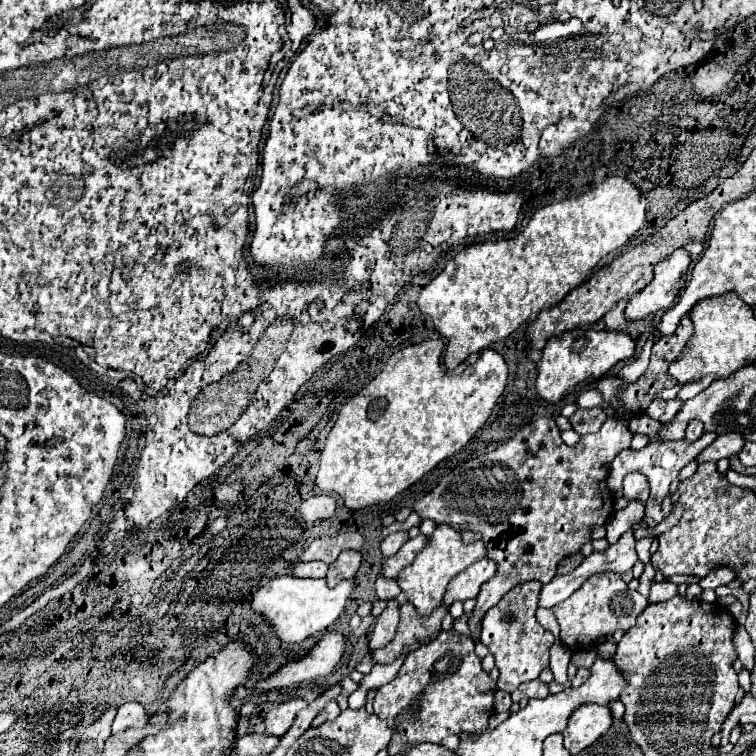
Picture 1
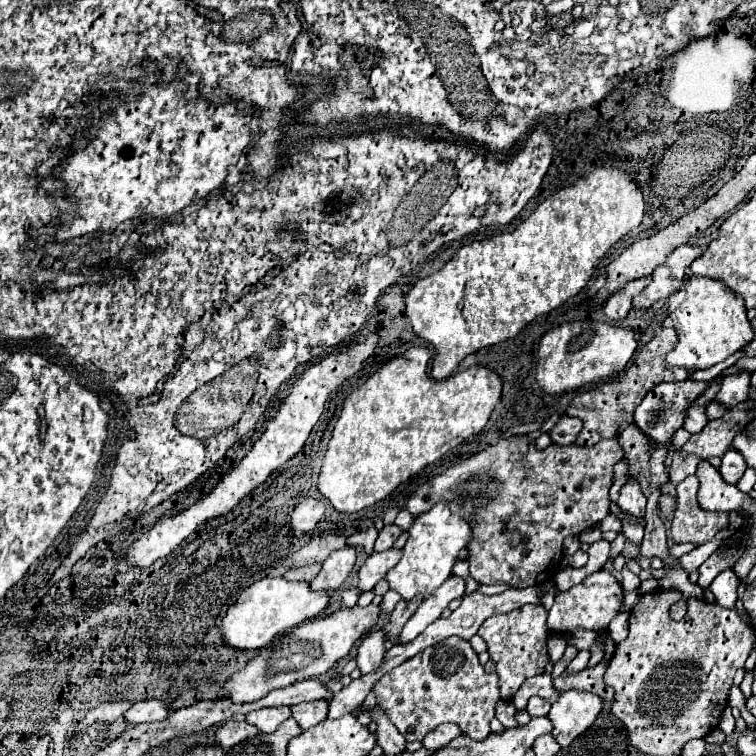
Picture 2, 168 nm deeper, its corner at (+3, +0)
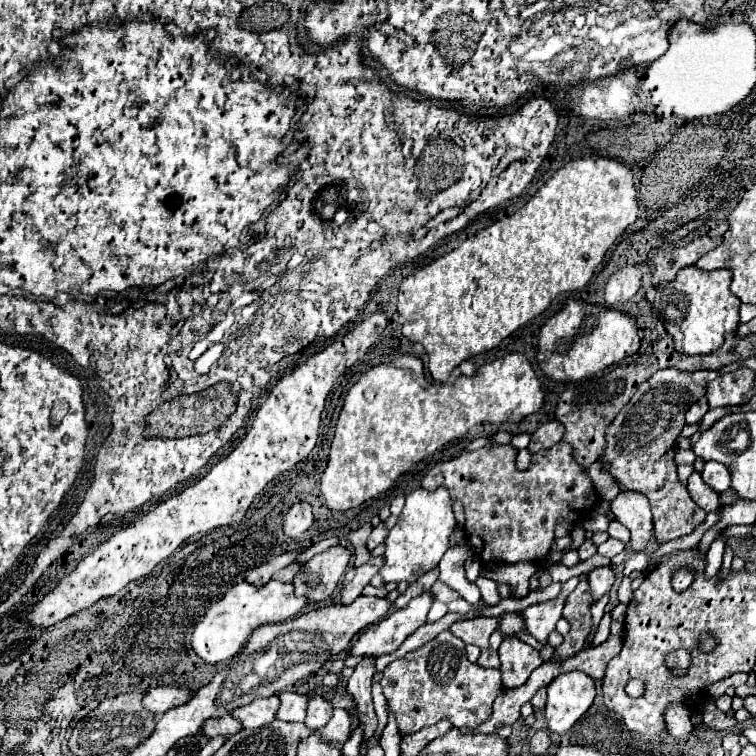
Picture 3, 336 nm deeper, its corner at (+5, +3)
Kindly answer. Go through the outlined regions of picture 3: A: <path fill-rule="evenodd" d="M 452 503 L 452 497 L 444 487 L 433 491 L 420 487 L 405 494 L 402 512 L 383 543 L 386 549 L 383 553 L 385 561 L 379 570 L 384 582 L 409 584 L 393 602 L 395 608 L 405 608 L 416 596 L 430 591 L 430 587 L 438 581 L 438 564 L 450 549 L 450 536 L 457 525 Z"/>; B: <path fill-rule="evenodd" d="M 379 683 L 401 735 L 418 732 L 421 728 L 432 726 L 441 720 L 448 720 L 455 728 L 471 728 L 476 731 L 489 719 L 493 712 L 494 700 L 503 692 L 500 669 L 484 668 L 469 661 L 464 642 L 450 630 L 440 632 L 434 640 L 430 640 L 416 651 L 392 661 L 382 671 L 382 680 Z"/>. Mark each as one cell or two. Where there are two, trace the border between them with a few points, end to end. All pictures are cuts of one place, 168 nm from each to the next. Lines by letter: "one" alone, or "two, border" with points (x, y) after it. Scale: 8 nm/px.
A: two, border (436, 570), (428, 571), (409, 585)
B: one

